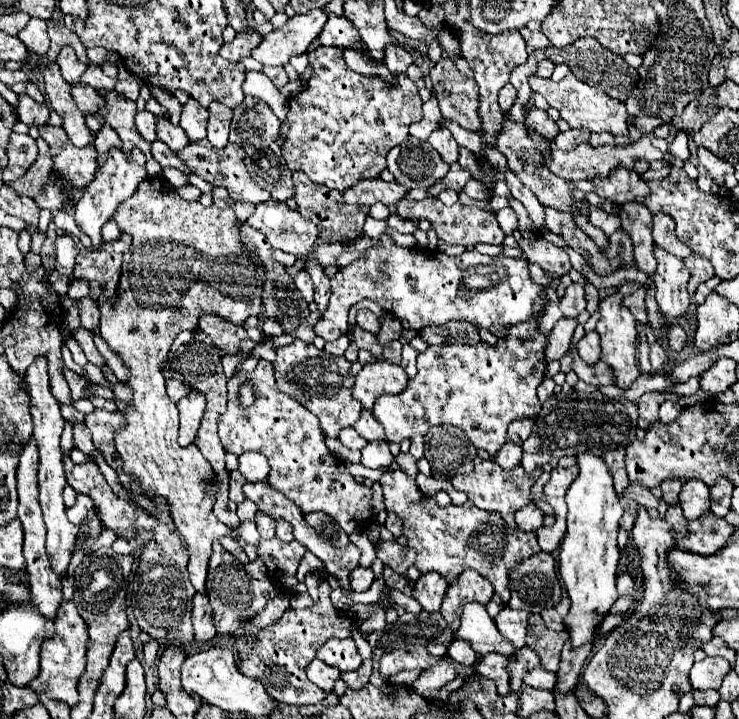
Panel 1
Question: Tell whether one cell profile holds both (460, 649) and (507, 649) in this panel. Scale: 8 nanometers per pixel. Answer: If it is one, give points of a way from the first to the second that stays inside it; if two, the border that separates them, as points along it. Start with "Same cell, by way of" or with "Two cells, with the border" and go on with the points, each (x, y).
Two cells, with the border (454, 637), (464, 638), (465, 640), (468, 640), (471, 643), (473, 650), (479, 656)

